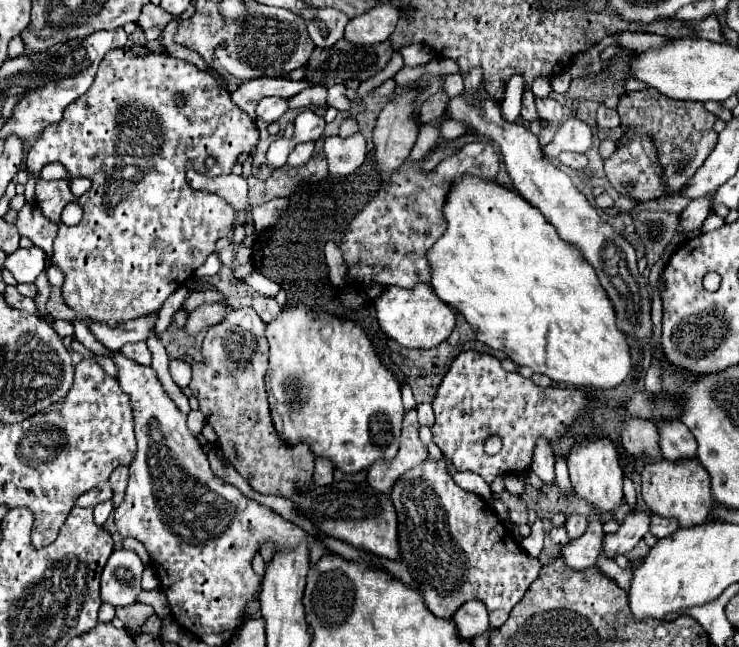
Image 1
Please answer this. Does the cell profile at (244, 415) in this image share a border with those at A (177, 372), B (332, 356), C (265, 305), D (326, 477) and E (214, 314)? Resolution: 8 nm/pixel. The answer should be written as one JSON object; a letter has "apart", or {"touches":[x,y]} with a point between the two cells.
{"A":{"touches":[191,375]},"B":{"touches":[267,358]},"C":{"touches":[257,314]},"D":{"touches":[313,470]},"E":{"touches":[215,324]}}

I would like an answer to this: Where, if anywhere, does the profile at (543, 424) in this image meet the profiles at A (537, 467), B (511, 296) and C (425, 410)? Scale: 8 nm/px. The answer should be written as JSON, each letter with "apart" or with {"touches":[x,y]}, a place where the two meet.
{"A":{"touches":[534,445]},"B":{"touches":[567,386]},"C":{"touches":[434,416]}}

